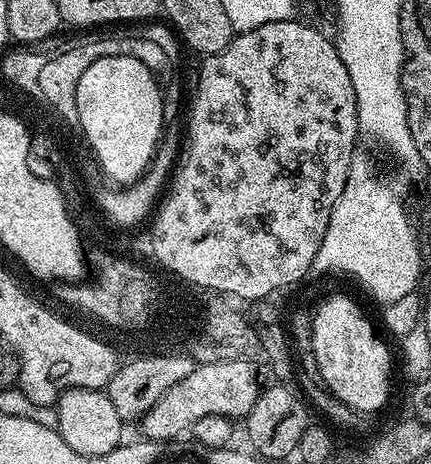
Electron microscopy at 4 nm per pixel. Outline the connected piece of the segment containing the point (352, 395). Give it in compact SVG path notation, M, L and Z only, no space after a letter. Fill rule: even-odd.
M331 296L321 301L311 317L311 336L316 370L324 386L355 412L381 411L391 396L391 352L387 349L388 341L375 333L358 302L347 296Z

